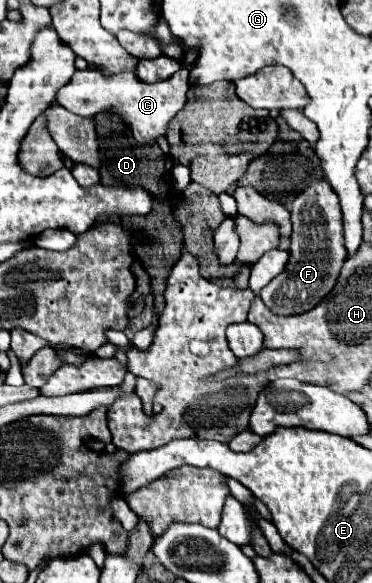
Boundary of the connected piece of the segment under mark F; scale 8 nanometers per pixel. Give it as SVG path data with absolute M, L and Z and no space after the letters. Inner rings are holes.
M326 180L310 182L292 202L292 244L288 268L262 288L260 298L278 316L304 314L312 310L336 284L336 276L346 260L342 238L342 212L338 196Z

